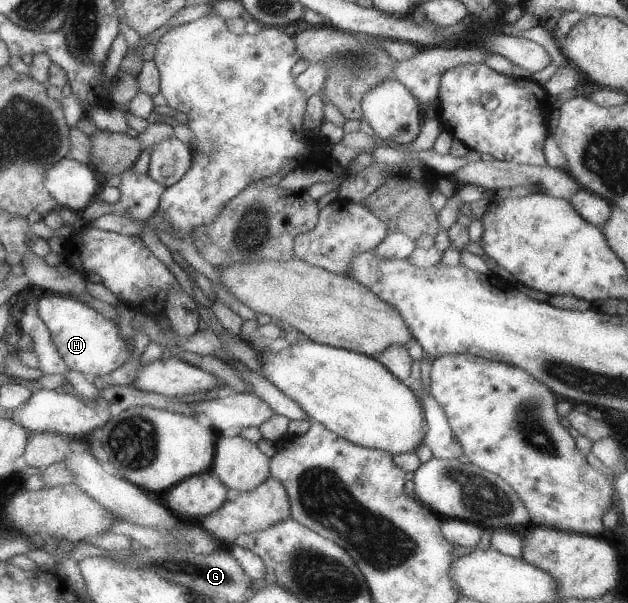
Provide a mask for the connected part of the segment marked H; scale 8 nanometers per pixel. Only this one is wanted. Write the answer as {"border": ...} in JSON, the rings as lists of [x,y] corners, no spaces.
{"border":[[[44,294],[37,303],[37,314],[46,327],[50,347],[68,370],[78,371],[90,379],[94,377],[105,379],[131,358],[132,348],[120,335],[117,324],[103,318],[87,303],[79,302],[71,295]]]}

